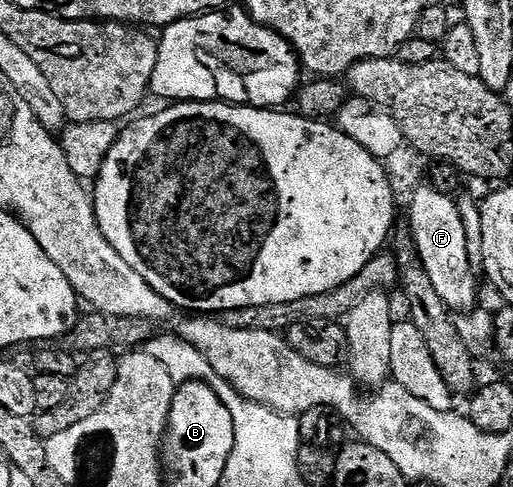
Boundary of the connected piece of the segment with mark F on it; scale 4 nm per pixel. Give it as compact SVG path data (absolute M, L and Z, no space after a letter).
M429 183L418 186L408 197L410 203L410 222L408 228L414 237L414 246L418 258L422 260L436 295L452 311L469 311L479 304L478 281L474 278L476 267L471 264L468 255L468 241L464 235L464 225L460 219L458 202L453 196L436 191Z

